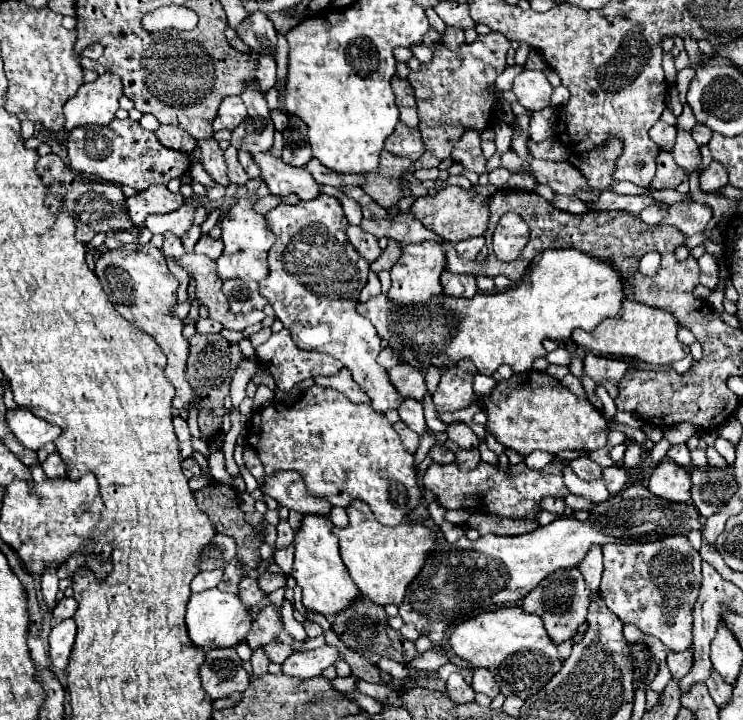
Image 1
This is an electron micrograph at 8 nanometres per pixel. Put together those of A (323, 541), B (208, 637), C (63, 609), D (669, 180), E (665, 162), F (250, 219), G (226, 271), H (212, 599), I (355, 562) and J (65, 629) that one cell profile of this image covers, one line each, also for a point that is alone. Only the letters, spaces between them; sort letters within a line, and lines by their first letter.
A
B H
C
D E
F G
I
J

